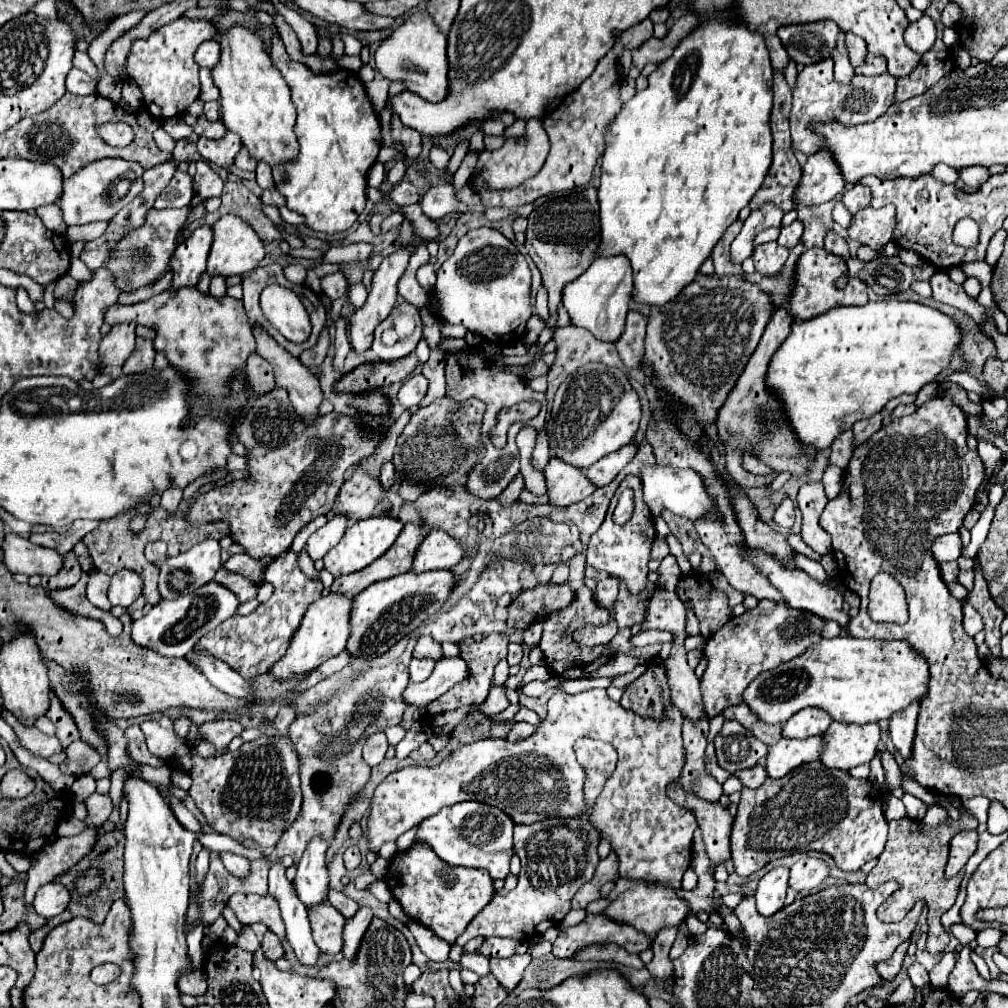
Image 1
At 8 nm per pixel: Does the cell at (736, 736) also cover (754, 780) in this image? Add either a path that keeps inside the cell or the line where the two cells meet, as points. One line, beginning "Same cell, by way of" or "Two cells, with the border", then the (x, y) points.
Two cells, with the border (735, 775), (738, 771), (752, 768), (753, 766), (756, 766), (758, 763), (763, 763)

